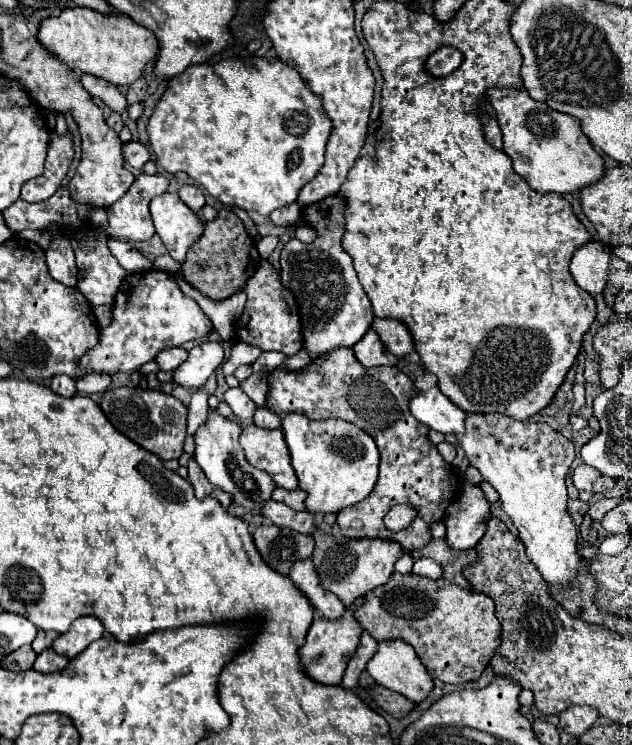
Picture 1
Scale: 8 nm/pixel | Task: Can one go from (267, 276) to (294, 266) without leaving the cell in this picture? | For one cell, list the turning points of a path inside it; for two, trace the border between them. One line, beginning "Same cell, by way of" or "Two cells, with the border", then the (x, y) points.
Two cells, with the border (280, 271), (281, 282), (290, 290), (290, 293), (295, 295), (295, 300), (300, 310), (304, 347)

